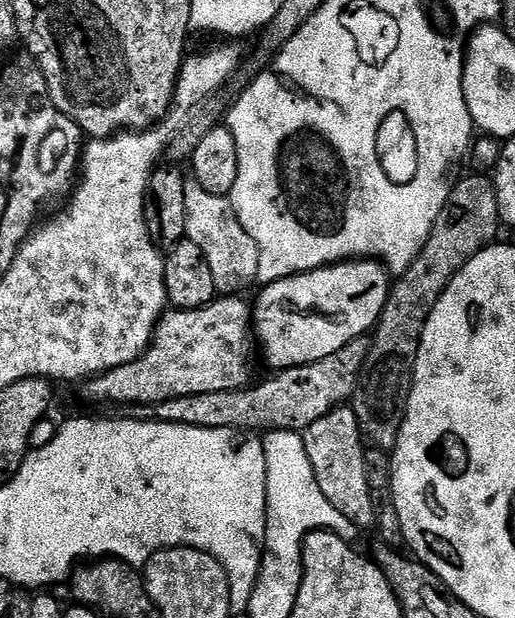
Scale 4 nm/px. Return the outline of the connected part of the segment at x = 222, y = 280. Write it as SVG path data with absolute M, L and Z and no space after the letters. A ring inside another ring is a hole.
M194 177L189 178L186 182L186 229L184 234L190 241L194 241L194 245L198 245L198 249L202 249L206 262L210 264L210 273L214 277L216 290L221 296L239 296L248 286L256 283L258 245L254 245L254 237L250 237L250 233L246 233L246 229L242 229L242 221L238 221L238 217L234 213L231 198L206 193L206 189L202 189L202 185Z

